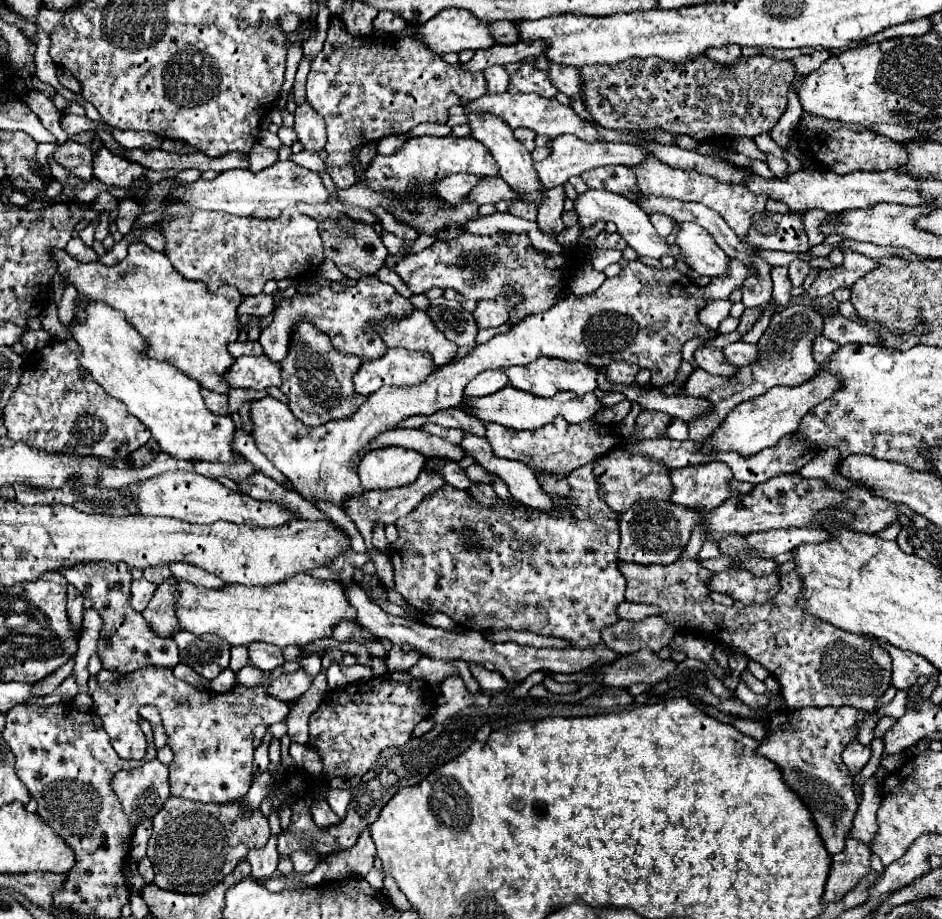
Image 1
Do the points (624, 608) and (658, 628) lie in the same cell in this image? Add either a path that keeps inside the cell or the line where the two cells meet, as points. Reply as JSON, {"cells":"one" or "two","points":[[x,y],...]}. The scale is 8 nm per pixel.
{"cells":"two","points":[[619,620],[638,622],[643,618],[647,619],[648,617],[658,616]]}

